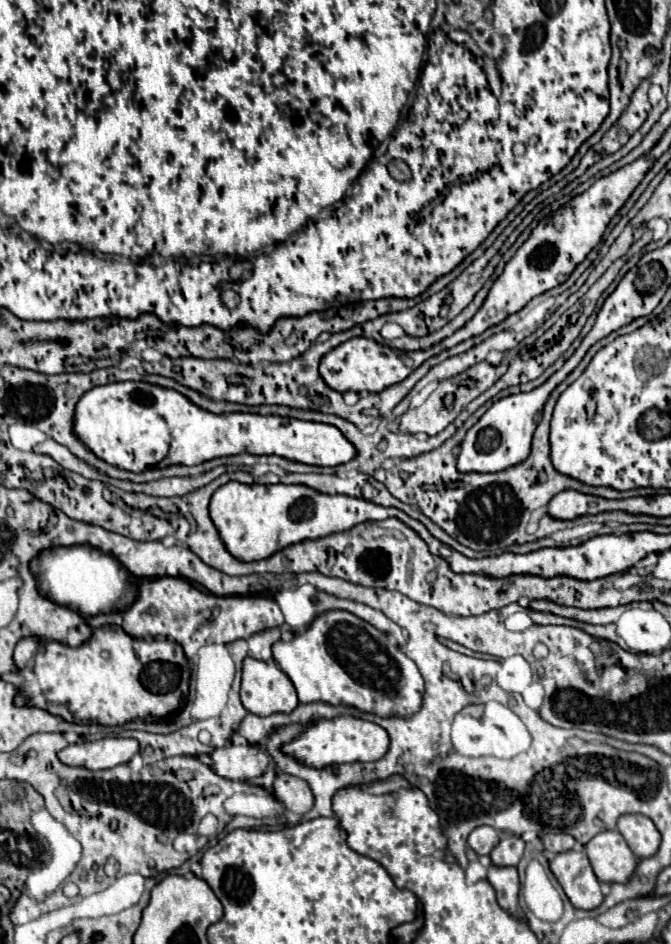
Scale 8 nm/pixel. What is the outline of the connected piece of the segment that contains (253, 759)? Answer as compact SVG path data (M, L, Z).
M224 746L212 752L212 770L228 780L254 780L260 778L270 766L272 760L268 752L260 746Z

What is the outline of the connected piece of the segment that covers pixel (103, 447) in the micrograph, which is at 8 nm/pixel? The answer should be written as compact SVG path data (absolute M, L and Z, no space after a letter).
M114 382L88 390L76 404L72 430L76 438L100 460L128 472L152 466L196 466L212 458L248 452L254 456L276 454L312 466L340 466L354 458L354 446L336 426L302 422L260 414L210 414L174 390L146 382Z

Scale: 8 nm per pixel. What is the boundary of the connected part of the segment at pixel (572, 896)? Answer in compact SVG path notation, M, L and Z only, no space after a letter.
M582 850L558 854L550 862L550 870L574 908L594 910L604 902L602 886L590 866L590 860Z

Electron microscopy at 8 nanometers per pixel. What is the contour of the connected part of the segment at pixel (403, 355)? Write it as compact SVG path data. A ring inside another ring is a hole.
M352 338L340 346L336 346L334 350L330 350L322 360L320 360L320 378L328 384L328 388L336 390L336 392L382 392L384 388L402 382L412 370L416 370L422 362L426 362L428 358L436 356L440 352L432 352L432 348L428 350L418 350L418 352L400 352L388 346L382 346L374 340L366 340L366 338ZM408 360L414 360L414 368Z

